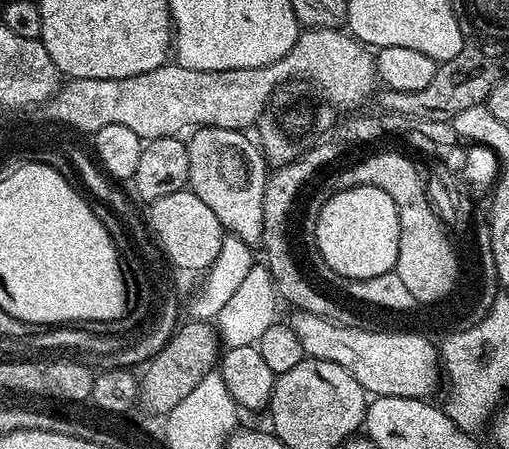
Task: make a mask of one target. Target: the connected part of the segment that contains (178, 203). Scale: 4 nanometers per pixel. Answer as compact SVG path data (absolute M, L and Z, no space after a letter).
M184 188L161 196L160 199L153 199L149 202L149 208L151 211L145 214L146 225L152 235L159 234L158 245L164 255L167 253L167 258L173 265L180 266L183 270L203 272L213 264L213 260L217 260L225 237L223 225L217 216L213 216L205 200L198 198L192 190Z

